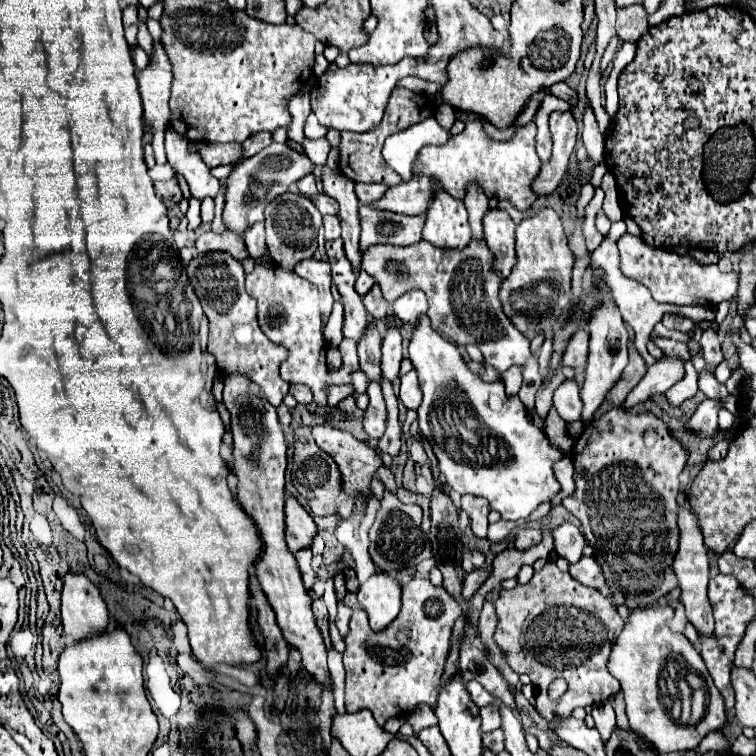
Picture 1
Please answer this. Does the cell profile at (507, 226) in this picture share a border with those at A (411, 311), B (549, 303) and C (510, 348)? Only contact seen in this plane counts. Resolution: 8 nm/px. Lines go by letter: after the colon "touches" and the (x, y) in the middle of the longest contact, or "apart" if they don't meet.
A: apart
B: touches (514, 252)
C: touches (493, 255)

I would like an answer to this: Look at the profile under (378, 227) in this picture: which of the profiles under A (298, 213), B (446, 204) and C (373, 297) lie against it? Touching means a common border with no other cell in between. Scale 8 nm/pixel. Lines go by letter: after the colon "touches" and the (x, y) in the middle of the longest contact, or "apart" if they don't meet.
A: apart
B: touches (422, 226)
C: apart

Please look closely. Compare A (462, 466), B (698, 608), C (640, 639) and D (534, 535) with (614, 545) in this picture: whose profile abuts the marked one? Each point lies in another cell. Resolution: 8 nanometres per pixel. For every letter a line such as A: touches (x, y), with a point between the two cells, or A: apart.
A: touches (572, 478)
B: touches (677, 548)
C: touches (642, 607)
D: apart

